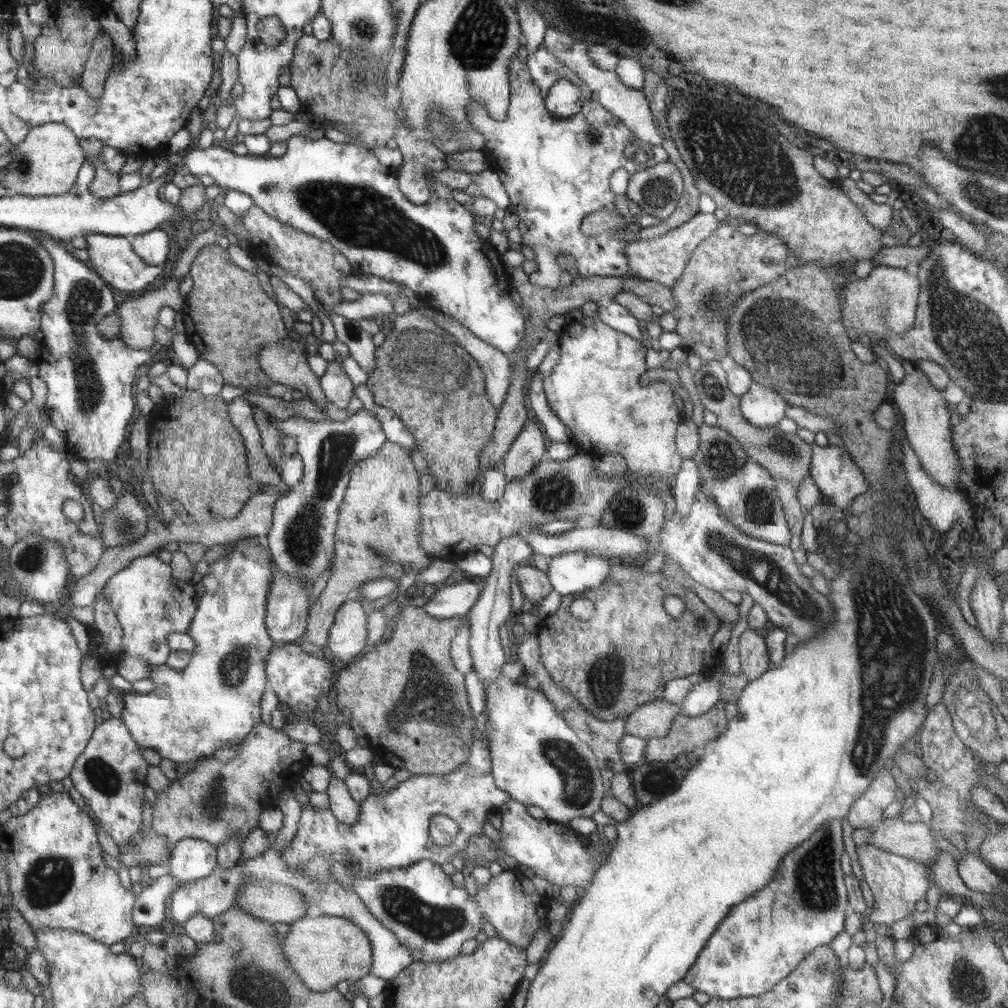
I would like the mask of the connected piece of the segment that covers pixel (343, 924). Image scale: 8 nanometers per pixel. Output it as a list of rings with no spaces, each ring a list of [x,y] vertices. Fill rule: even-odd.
[[[336,915],[302,916],[300,920],[291,922],[290,931],[284,938],[283,951],[303,983],[319,992],[336,988],[336,982],[358,981],[366,977],[370,966],[374,965],[372,943],[367,932],[351,919]]]

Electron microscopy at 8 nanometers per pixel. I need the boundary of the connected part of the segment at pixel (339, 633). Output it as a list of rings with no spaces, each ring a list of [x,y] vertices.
[[[358,598],[349,599],[335,614],[335,624],[331,627],[328,646],[332,657],[344,662],[356,660],[356,656],[366,647],[366,612]]]

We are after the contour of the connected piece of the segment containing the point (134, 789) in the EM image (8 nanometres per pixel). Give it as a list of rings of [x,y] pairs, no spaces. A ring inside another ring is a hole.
[[[110,717],[96,726],[87,748],[75,762],[75,770],[71,771],[73,786],[84,796],[90,812],[96,815],[96,820],[100,821],[102,828],[119,847],[130,844],[132,836],[142,830],[142,804],[148,766],[148,762],[142,758],[138,744],[122,744],[122,726],[116,726],[116,717]]]

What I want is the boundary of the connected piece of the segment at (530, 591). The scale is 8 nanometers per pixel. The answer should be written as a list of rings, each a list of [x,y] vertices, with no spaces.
[[[531,562],[517,565],[514,576],[519,582],[520,590],[526,598],[527,605],[532,604],[535,608],[554,589],[547,574],[538,570]]]

